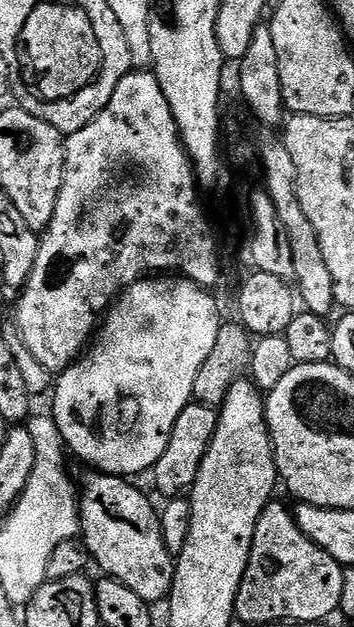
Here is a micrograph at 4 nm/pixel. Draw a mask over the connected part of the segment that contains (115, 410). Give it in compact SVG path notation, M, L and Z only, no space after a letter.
M144 278L123 289L115 303L107 309L105 319L98 329L97 339L86 349L82 358L76 360L74 364L70 364L58 377L59 385L55 388L55 408L59 411L57 423L59 432L63 435L64 445L74 455L76 452L85 463L92 464L95 470L108 476L135 478L138 472L143 472L146 468L147 471L154 469L156 462L163 457L169 446L171 431L181 410L185 410L187 405L192 403L197 374L201 370L201 366L205 366L205 358L209 358L209 353L213 350L213 342L217 342L221 317L219 317L219 308L215 305L215 300L211 295L212 293L208 289L201 287L200 284L195 284L190 278Z

